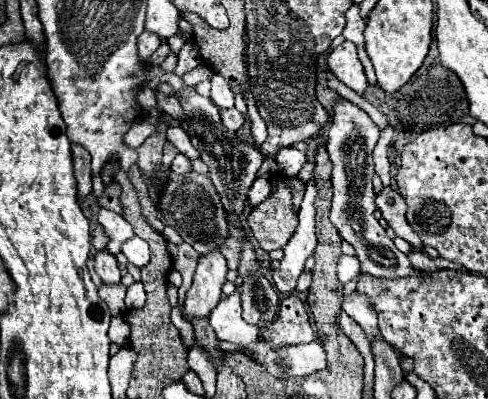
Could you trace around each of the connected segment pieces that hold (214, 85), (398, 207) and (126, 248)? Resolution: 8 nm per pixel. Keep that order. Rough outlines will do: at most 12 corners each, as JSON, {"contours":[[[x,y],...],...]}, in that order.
{"contours":[[[223,76],[211,78],[211,100],[219,108],[233,108],[233,92]],[[385,188],[377,208],[395,234],[413,248],[423,242],[411,230],[403,196]],[[133,236],[121,246],[127,260],[147,266],[151,252],[145,240]]]}

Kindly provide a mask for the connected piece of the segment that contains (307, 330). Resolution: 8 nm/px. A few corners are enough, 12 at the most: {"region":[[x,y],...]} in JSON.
{"region":[[280,302],[277,318],[261,336],[272,348],[315,340],[304,303]]}

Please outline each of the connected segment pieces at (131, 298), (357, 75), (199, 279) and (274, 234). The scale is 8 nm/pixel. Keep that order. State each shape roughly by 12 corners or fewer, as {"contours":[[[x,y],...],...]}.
{"contours":[[[141,284],[127,288],[125,306],[141,308],[145,304],[145,288]],[[353,42],[327,58],[329,70],[355,92],[367,88]],[[199,258],[185,294],[185,320],[207,318],[221,300],[227,262]],[[285,184],[249,214],[259,246],[271,252],[295,232]]]}

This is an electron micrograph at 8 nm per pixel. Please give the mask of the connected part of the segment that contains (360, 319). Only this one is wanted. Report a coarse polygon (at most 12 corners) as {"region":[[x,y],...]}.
{"region":[[363,294],[345,298],[343,310],[369,342],[379,336],[377,314]]}

